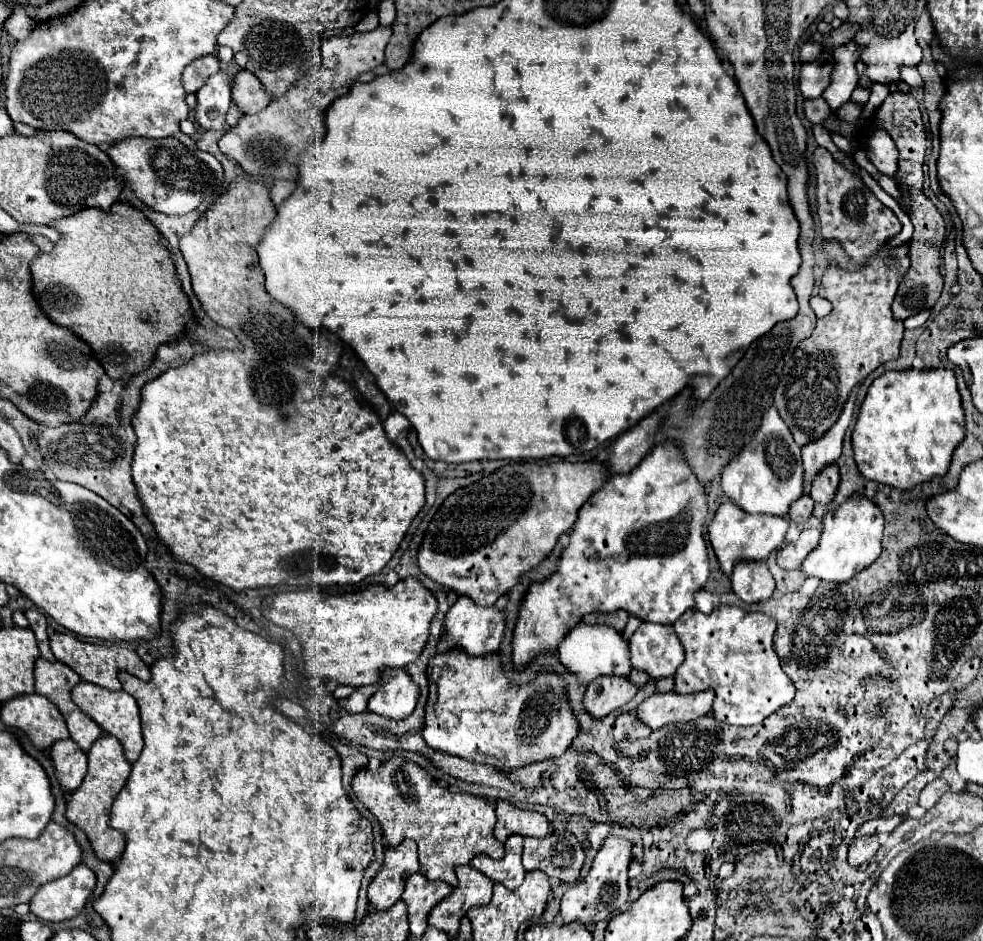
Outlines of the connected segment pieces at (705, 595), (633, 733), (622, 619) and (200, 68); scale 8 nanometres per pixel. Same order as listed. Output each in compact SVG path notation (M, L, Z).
M697 590L695 592L695 608L703 614L711 614L711 610L715 608L715 598L711 592L707 590Z
M623 712L615 720L615 738L647 738L651 734L651 728L643 722L639 722L635 712Z
M615 610L611 614L599 614L599 612L593 612L593 614L585 614L583 616L583 622L585 624L611 624L615 626L617 630L623 630L625 624L627 624L627 612L625 610Z
M213 54L203 56L203 58L195 60L195 62L191 62L183 70L183 86L185 86L185 92L187 94L197 92L205 84L205 78L209 78L211 74L215 74L219 68L221 68L221 64L219 64L219 60Z

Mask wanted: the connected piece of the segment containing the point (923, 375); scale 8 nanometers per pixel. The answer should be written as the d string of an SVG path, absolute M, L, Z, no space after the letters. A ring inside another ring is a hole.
M947 368L889 370L873 380L861 404L853 428L855 462L867 480L877 480L901 490L909 490L915 484L927 482L931 476L943 476L949 470L951 454L955 446L963 440L963 432L965 420L953 370Z

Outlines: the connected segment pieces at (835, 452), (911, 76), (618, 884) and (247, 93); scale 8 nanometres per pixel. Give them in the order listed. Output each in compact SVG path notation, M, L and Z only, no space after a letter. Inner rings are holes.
M851 392L839 420L821 438L817 438L815 442L809 442L801 448L803 468L805 468L805 490L803 492L809 494L809 482L815 478L815 474L841 456L843 436L853 420L853 408L855 408L855 394Z
M907 68L907 72L901 72L901 80L907 82L907 86L911 86L911 88L923 86L923 78L919 76L919 72L915 68Z
M609 836L605 838L601 850L597 852L589 874L579 882L575 888L569 888L561 898L561 918L563 922L583 922L583 924L595 924L599 920L609 918L617 910L621 910L629 896L629 878L627 868L631 862L631 842L625 838Z
M239 70L233 80L233 100L243 114L257 114L271 102L271 94L265 90L261 80L249 70Z

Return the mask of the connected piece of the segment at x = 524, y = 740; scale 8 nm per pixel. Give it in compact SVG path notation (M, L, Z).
M449 650L445 660L429 660L429 700L425 706L425 742L447 754L491 764L501 770L511 770L523 764L541 762L553 756L561 756L579 734L579 722L571 710L567 686L557 672L543 672L543 678L535 678L529 684L511 686L501 666L501 654L469 656L463 650Z

